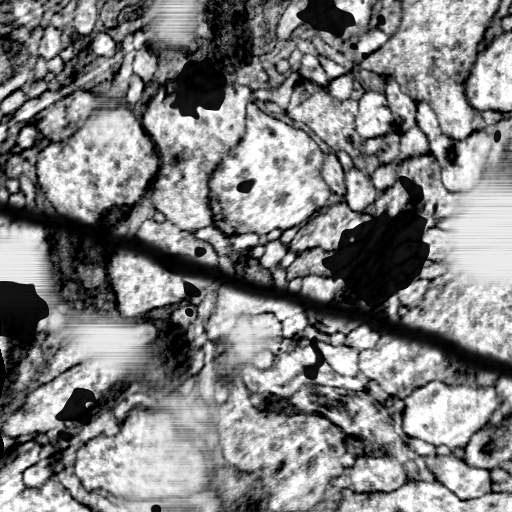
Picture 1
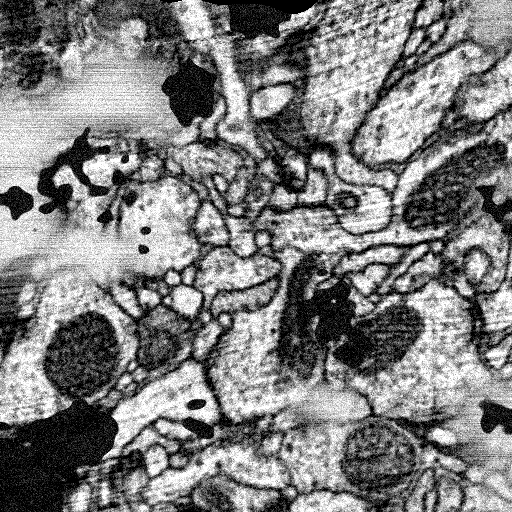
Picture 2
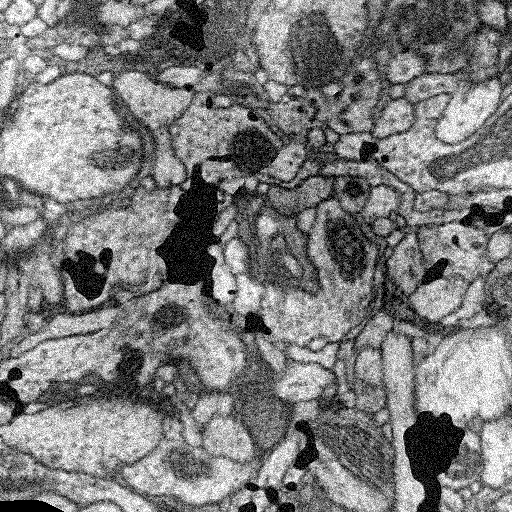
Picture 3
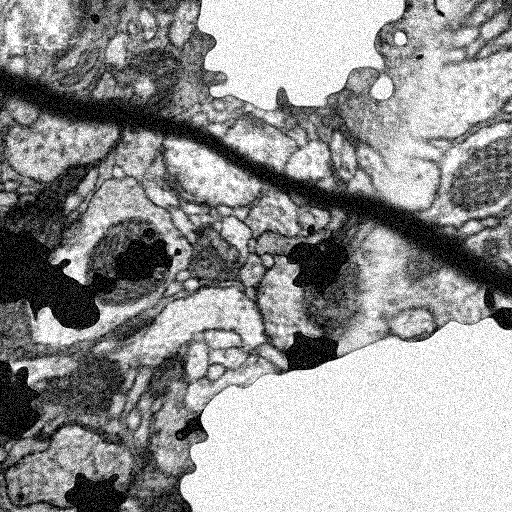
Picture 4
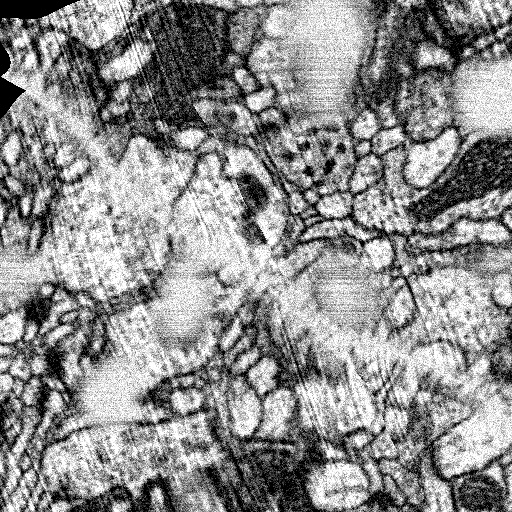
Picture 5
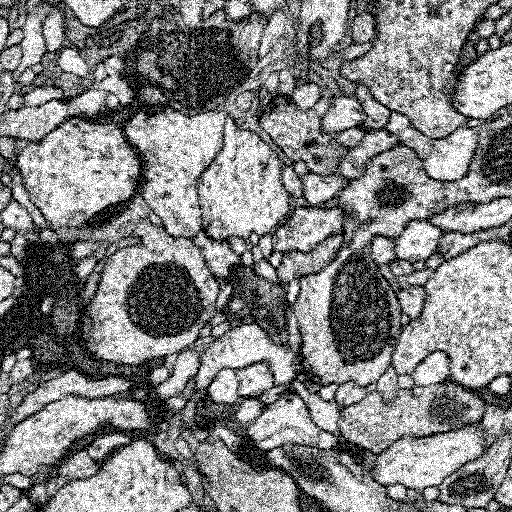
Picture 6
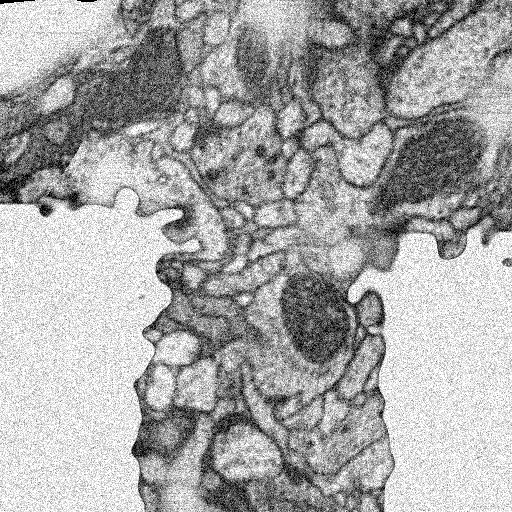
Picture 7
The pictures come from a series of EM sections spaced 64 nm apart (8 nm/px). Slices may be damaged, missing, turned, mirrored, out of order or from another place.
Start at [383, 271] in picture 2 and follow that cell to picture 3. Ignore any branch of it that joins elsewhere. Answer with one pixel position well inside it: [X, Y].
[384, 200]

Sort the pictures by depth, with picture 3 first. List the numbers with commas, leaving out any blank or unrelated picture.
3, 5, 7, 6, 1, 4, 2

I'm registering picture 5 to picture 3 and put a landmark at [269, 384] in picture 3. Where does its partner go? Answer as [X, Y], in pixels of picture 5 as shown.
[315, 498]

